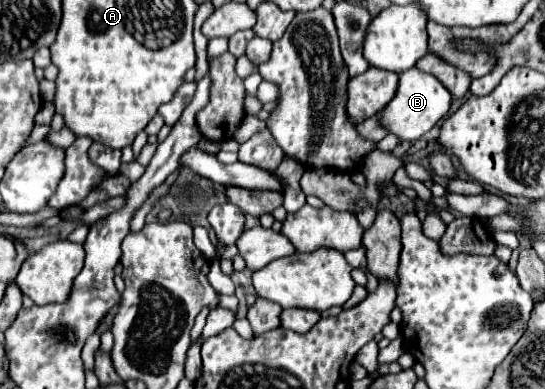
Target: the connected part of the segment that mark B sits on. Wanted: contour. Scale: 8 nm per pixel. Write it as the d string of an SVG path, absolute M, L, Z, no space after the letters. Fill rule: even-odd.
M413 67L399 75L399 87L395 91L395 97L379 113L379 123L385 131L399 137L399 141L413 141L423 137L449 111L449 105L451 105L449 91L433 75L415 71Z

